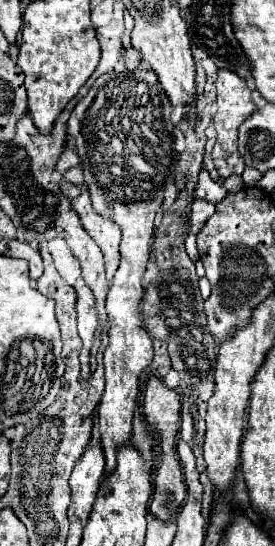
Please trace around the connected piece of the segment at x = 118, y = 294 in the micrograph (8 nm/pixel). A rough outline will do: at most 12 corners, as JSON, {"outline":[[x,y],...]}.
{"outline":[[152,70],[108,72],[68,134],[94,210],[122,228],[106,298],[106,458],[132,438],[152,338],[138,308],[178,162]]}

